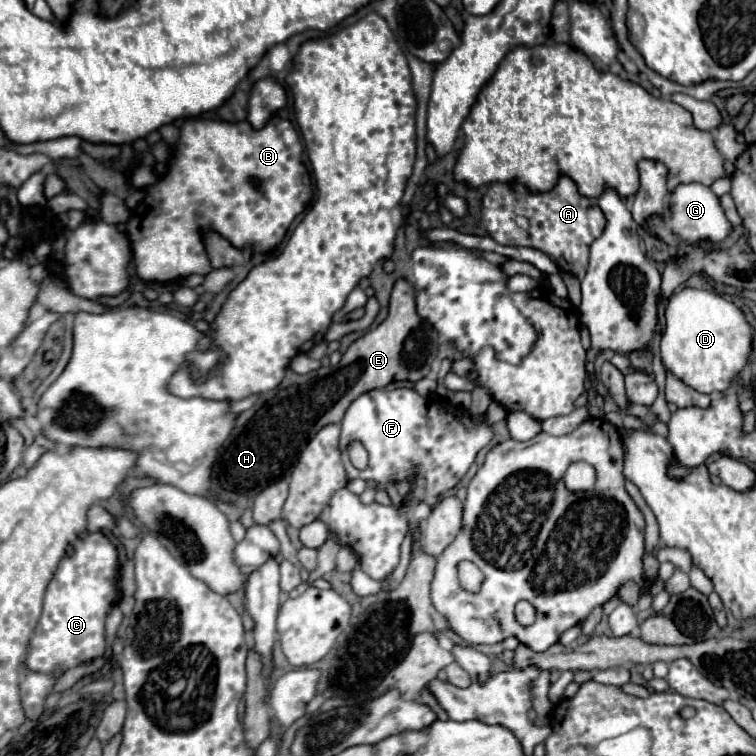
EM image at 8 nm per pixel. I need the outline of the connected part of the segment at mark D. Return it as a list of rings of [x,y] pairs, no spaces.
[[[683,289],[669,297],[665,311],[667,329],[661,337],[665,369],[699,393],[727,391],[735,377],[749,365],[753,353],[753,329],[743,311],[713,291]]]

